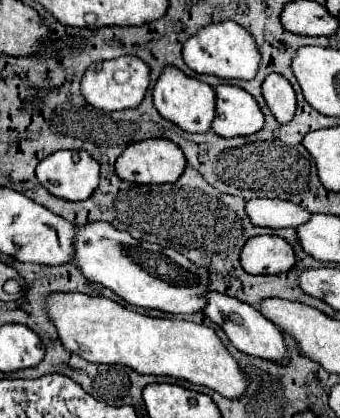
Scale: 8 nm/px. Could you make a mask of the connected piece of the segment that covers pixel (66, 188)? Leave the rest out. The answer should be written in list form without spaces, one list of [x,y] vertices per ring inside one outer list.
[[[56,151],[38,163],[36,177],[54,197],[82,201],[98,187],[100,165],[86,151]]]

